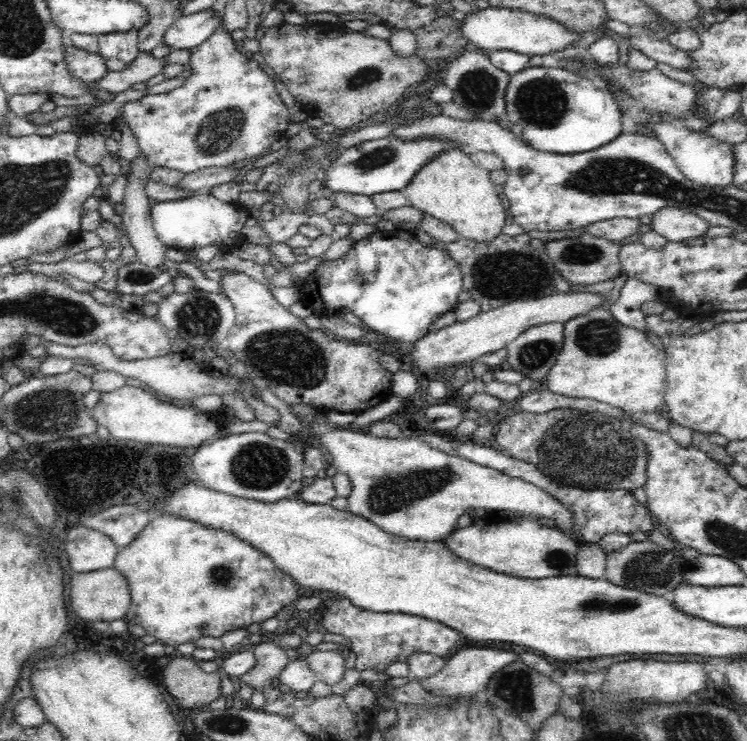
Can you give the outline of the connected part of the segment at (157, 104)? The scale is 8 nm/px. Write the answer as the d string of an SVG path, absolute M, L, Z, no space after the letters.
M225 30L216 31L202 44L190 49L192 74L184 84L168 94L148 94L136 102L124 104L120 115L137 138L139 150L148 157L154 167L171 168L184 174L192 174L207 166L230 166L234 162L258 156L270 148L275 140L284 138L290 124L290 114L282 102L272 78L252 58L246 58L236 50L232 36Z

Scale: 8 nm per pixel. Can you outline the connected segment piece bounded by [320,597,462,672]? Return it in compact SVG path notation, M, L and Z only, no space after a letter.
M348 597L335 598L324 605L320 624L327 632L342 634L350 639L351 649L356 653L355 672L372 668L384 672L392 662L404 662L411 654L430 653L447 658L458 646L460 634L450 625L442 624L428 617L414 616L412 613L372 612L354 605Z

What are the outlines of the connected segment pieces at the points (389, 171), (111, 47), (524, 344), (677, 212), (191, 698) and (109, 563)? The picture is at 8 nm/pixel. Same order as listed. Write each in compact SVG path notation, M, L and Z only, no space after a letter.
M394 133L376 140L364 141L358 145L340 150L338 157L324 168L323 187L332 191L365 194L372 196L381 192L402 191L418 170L444 152L454 150L457 144L441 136L398 139Z
M138 31L120 34L98 35L99 54L105 59L118 58L129 64L138 55Z
M552 322L550 324L540 324L528 328L522 332L516 340L508 343L506 346L508 355L504 367L520 372L523 378L531 380L544 380L548 371L554 366L559 352L562 350L564 342L564 324L561 322Z
M664 207L654 212L650 230L669 242L682 242L705 237L711 225L696 213L676 207Z
M189 656L172 658L164 668L164 684L168 694L184 708L206 707L220 698L220 676L206 673L198 661Z
M82 526L72 528L65 543L69 563L76 573L113 568L119 550L106 533Z

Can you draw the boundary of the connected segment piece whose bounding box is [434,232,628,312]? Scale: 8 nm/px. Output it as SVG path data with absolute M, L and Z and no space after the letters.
M529 232L520 236L500 234L491 242L462 238L450 243L438 242L434 246L445 250L458 263L463 274L462 288L480 304L482 312L508 304L511 300L537 299L552 293L570 291L592 291L604 295L608 297L608 306L612 306L618 300L624 282L628 280L628 273L621 271L610 280L573 285L556 270L554 261L546 254L544 236Z

